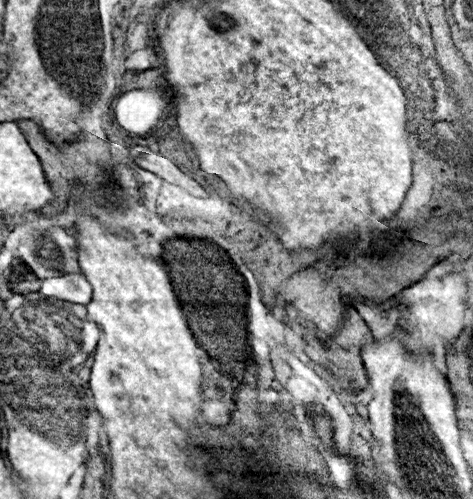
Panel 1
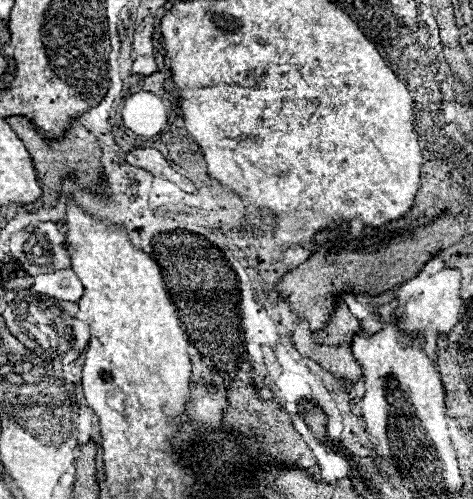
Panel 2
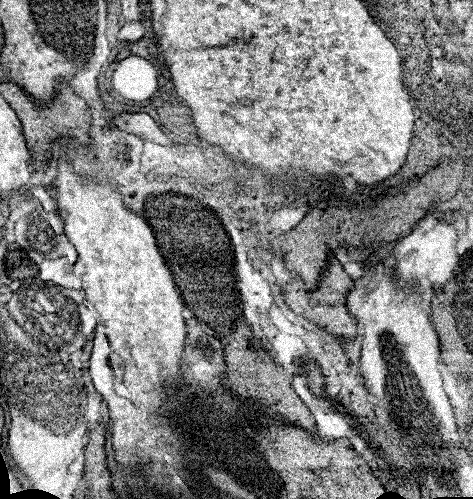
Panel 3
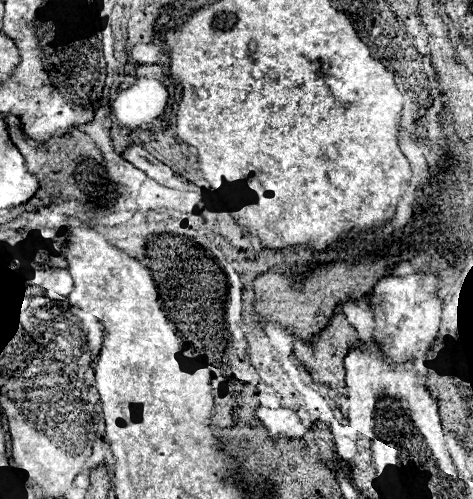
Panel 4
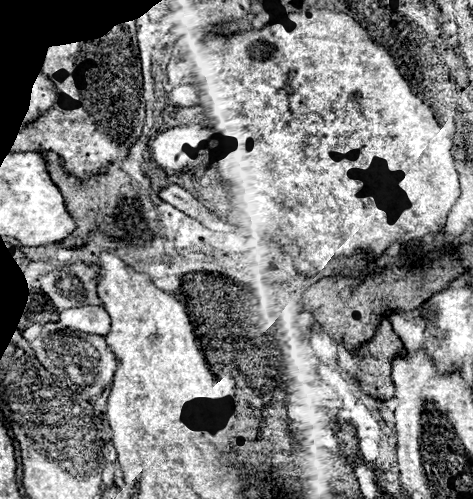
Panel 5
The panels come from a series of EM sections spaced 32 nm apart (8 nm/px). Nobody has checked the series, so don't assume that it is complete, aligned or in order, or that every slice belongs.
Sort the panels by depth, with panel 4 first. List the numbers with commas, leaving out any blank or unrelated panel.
4, 5, 1, 2, 3

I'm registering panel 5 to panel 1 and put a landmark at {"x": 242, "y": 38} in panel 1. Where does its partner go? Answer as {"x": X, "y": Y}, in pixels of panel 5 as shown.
{"x": 277, "y": 66}

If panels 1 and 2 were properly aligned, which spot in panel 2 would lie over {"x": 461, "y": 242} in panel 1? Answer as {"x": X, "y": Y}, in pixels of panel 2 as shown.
{"x": 469, "y": 245}

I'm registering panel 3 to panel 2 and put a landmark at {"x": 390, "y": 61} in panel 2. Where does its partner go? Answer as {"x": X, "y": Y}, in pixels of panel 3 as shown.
{"x": 378, "y": 20}

